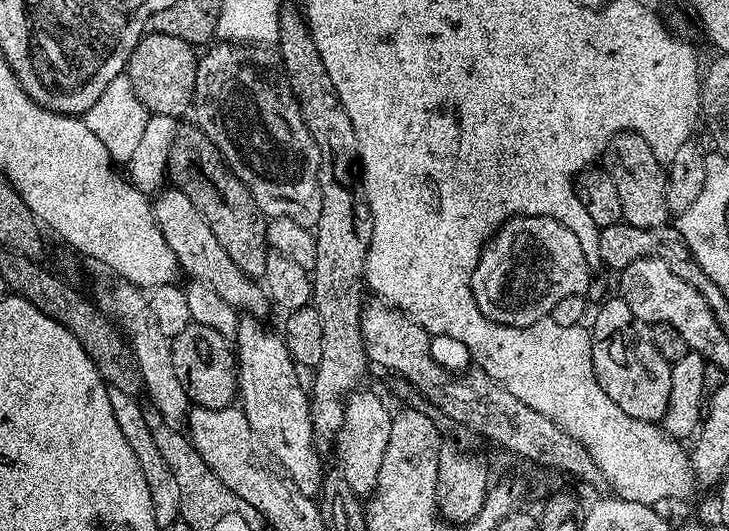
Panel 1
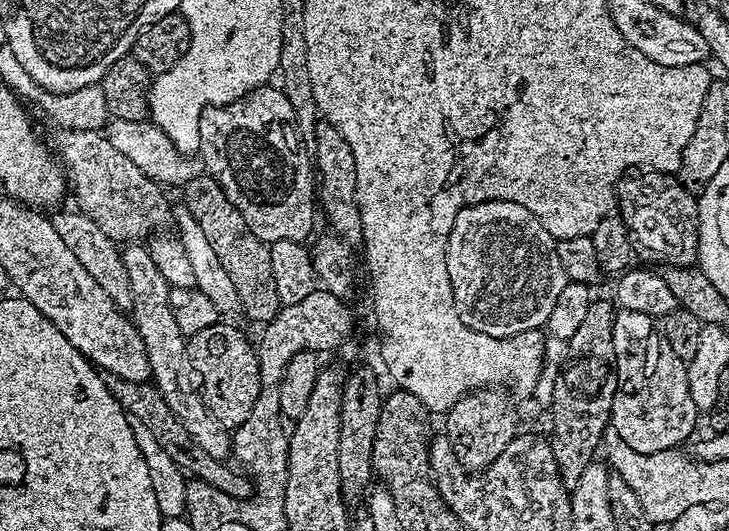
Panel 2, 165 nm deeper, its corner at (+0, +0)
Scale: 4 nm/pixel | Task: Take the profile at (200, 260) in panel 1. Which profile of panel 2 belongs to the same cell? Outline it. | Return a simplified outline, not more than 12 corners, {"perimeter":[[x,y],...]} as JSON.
{"perimeter":[[60,130],[75,207],[111,240],[168,220],[161,185],[99,131]]}

